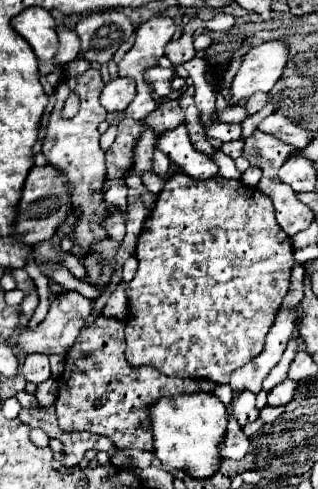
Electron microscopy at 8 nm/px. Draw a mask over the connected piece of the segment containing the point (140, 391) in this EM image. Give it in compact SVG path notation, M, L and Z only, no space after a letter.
M99 316L93 326L83 328L75 346L65 356L65 370L55 400L57 420L65 432L93 432L107 436L119 450L139 448L155 452L153 430L147 408L159 398L201 392L195 380L167 378L155 368L133 368L125 360L125 322Z

